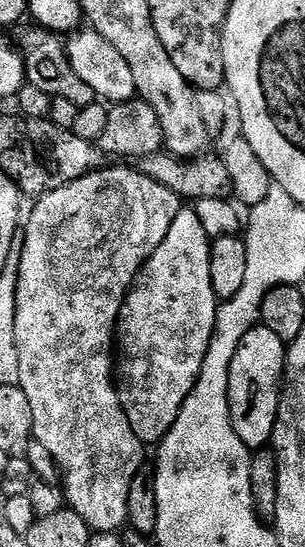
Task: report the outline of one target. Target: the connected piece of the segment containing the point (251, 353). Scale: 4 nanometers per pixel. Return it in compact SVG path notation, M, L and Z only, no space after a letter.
M259 324L256 330L248 329L243 335L243 343L233 356L233 364L229 364L229 412L233 432L239 437L240 443L248 451L258 452L270 443L271 434L275 431L275 421L279 411L281 383L287 368L288 347L269 327Z

